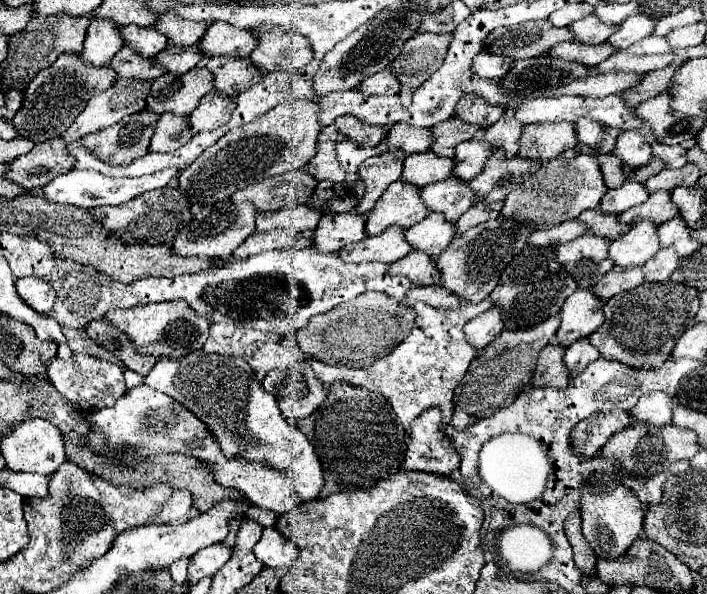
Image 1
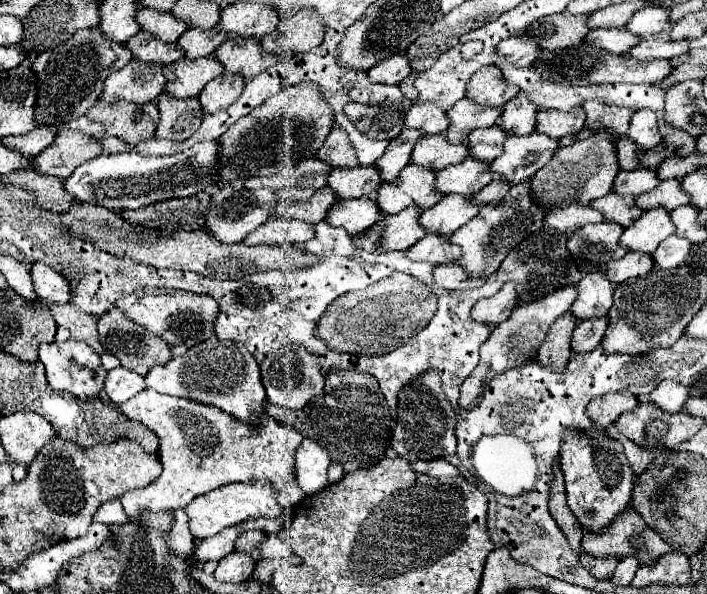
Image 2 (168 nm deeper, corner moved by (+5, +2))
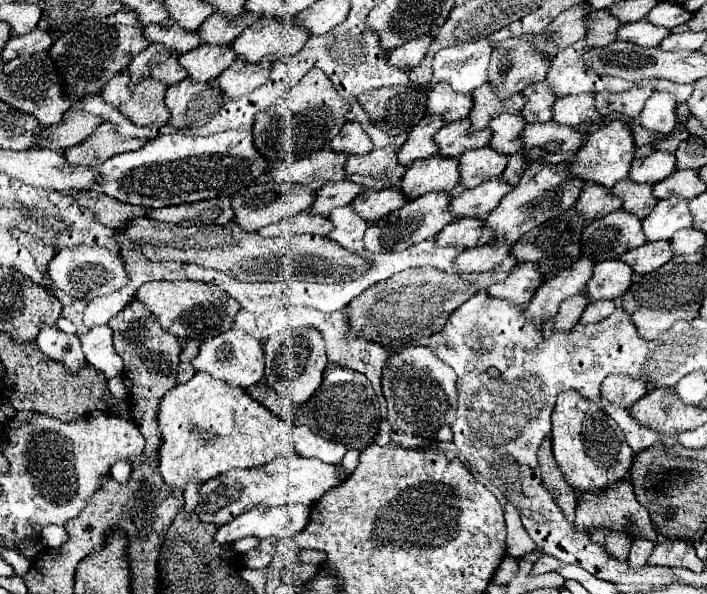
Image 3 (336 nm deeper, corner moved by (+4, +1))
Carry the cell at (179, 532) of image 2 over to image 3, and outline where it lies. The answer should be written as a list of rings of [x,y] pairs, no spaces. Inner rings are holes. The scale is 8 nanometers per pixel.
[[[188,483],[184,489],[184,509],[192,511],[198,503],[198,485],[196,483]]]

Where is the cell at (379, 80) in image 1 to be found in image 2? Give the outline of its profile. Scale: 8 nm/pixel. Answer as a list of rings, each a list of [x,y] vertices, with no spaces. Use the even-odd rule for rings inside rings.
[[[395,54],[395,56],[379,62],[377,66],[373,66],[373,68],[367,72],[367,76],[369,76],[369,80],[375,82],[375,84],[391,84],[391,86],[395,86],[395,84],[399,84],[409,72],[411,72],[411,70],[409,70],[407,58],[401,56],[401,54]]]

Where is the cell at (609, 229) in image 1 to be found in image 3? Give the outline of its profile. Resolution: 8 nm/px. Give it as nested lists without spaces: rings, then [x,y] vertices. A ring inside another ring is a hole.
[[[622,179],[612,187],[612,193],[622,197],[622,209],[644,219],[652,213],[652,209],[658,203],[658,199],[652,193],[652,187],[652,183],[636,183],[632,179]]]

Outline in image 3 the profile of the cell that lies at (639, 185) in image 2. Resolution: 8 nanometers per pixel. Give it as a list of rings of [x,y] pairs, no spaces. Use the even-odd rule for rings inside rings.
[[[652,151],[648,157],[632,161],[630,177],[640,183],[658,183],[676,169],[676,155],[668,151]]]

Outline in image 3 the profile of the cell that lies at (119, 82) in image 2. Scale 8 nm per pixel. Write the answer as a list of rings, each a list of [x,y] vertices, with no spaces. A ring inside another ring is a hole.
[[[152,43],[140,51],[128,65],[128,73],[132,75],[132,81],[154,77],[166,85],[174,85],[188,77],[188,71],[178,65],[178,53],[160,43]]]

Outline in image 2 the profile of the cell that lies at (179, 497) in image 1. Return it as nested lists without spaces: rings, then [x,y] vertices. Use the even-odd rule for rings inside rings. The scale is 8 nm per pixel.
[[[143,390],[135,394],[127,402],[117,404],[117,410],[125,414],[129,420],[145,424],[151,432],[157,434],[160,444],[158,457],[163,468],[155,482],[145,488],[130,490],[120,498],[124,511],[129,517],[140,516],[145,509],[154,513],[185,509],[195,496],[207,494],[215,488],[235,484],[235,482],[269,482],[277,492],[277,502],[281,510],[293,508],[305,498],[303,490],[299,490],[295,482],[295,460],[293,460],[295,448],[301,444],[303,436],[295,428],[279,424],[271,416],[261,416],[261,426],[251,428],[249,424],[231,418],[229,414],[221,412],[215,406],[205,406],[185,398],[173,398],[167,394],[159,394],[155,390]]]

